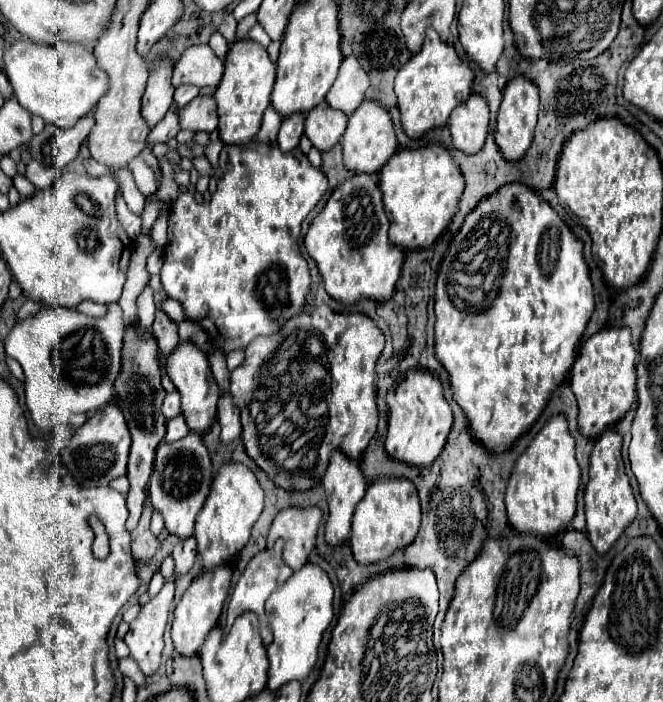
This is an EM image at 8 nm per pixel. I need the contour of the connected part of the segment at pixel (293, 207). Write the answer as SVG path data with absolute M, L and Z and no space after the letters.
M259 140L255 144L251 144L251 146L225 146L221 150L219 166L221 166L223 174L217 180L217 192L211 196L211 200L199 202L199 200L195 200L193 194L181 192L179 198L171 204L171 210L169 210L169 242L165 246L165 266L161 270L161 284L163 284L163 288L165 288L169 298L175 298L175 300L181 302L183 312L185 312L185 320L199 324L209 334L213 344L223 354L229 354L231 350L245 348L251 340L255 340L259 336L271 336L271 334L279 332L281 326L289 318L297 316L297 312L303 310L305 296L307 296L309 268L307 268L305 258L301 258L301 252L299 252L301 222L307 218L307 214L317 206L321 196L325 194L325 190L327 190L327 176L319 168L313 168L311 162L307 160L307 156L299 148L295 148L295 150L285 154L285 152L279 150L277 144L263 144Z

